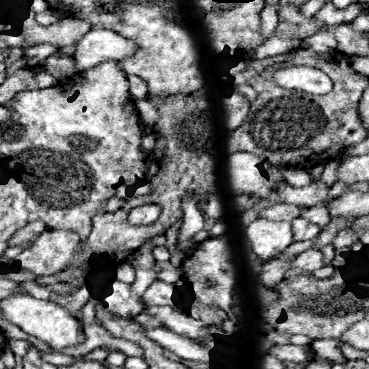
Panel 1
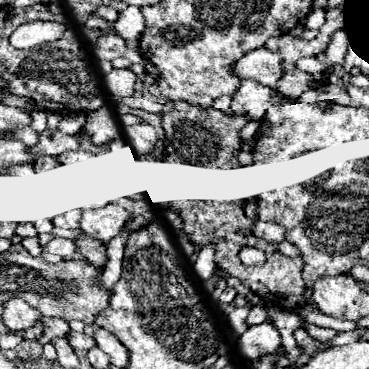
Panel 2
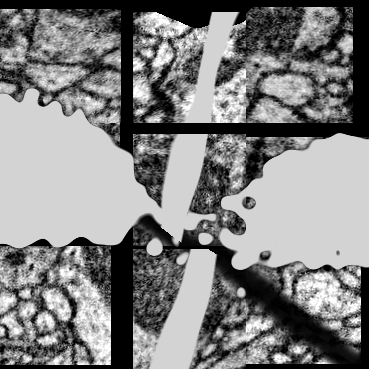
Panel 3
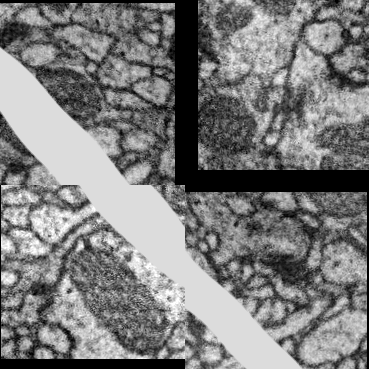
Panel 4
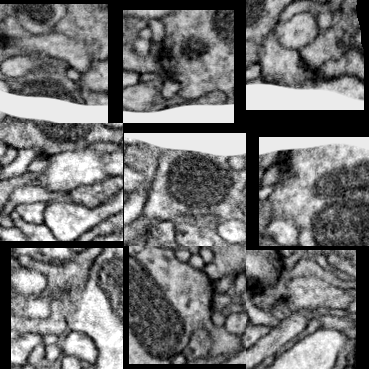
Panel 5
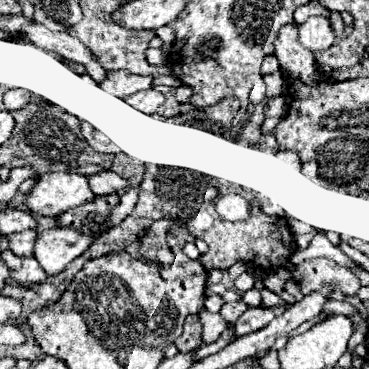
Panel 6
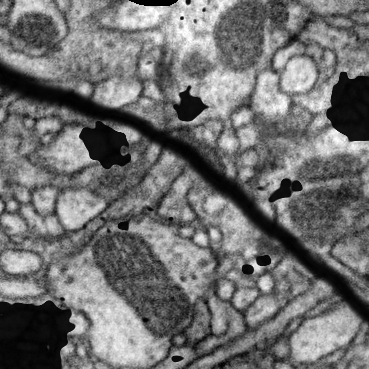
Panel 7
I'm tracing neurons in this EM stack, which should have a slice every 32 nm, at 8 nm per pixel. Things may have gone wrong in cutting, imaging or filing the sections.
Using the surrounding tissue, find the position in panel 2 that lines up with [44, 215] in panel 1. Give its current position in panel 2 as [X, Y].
[352, 261]

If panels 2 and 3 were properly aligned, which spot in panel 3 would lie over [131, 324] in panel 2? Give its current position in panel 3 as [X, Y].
[81, 274]

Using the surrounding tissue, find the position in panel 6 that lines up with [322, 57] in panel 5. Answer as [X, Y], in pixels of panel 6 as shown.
[337, 62]

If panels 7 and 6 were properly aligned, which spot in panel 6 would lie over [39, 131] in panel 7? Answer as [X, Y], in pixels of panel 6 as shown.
[15, 179]

